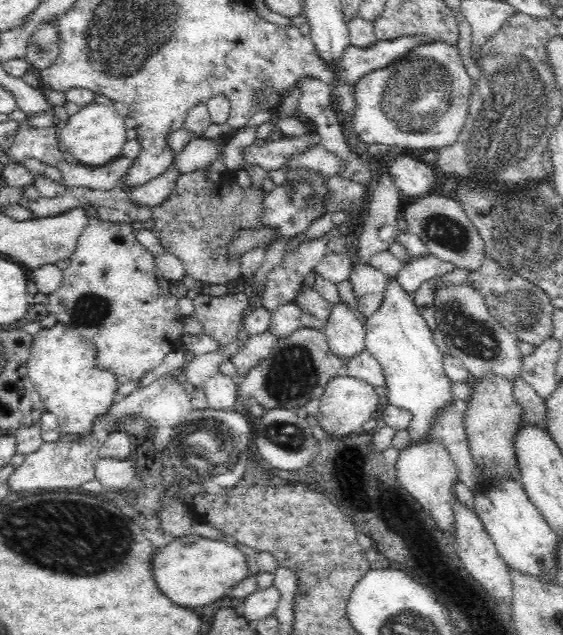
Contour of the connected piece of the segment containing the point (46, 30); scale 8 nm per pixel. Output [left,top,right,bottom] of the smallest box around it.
[25,22,59,70]

